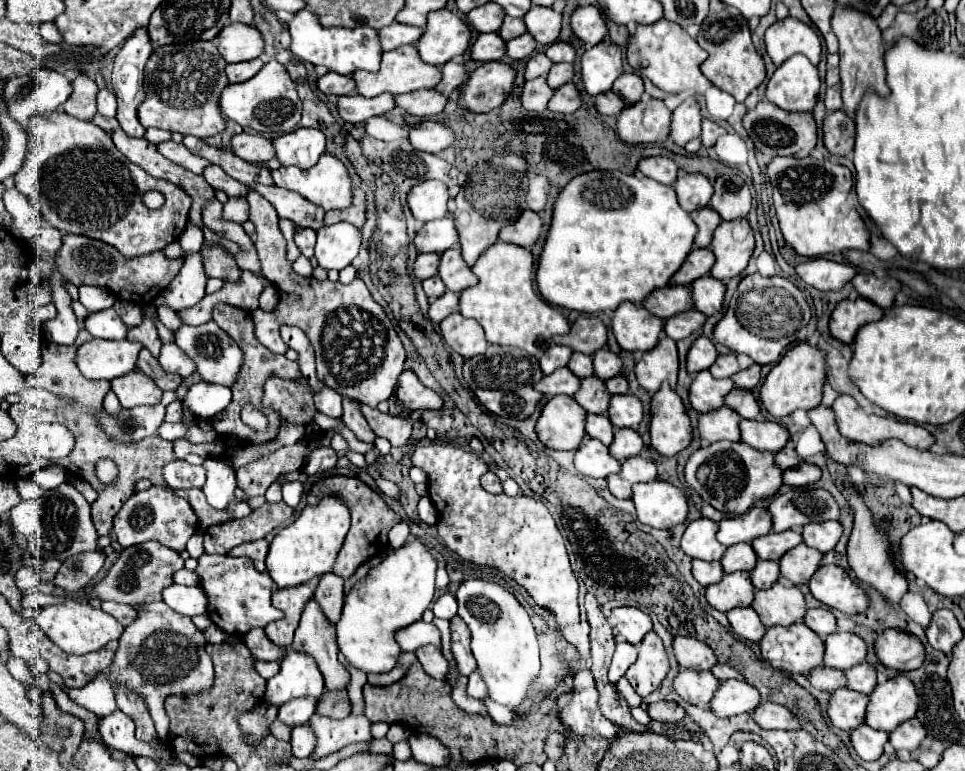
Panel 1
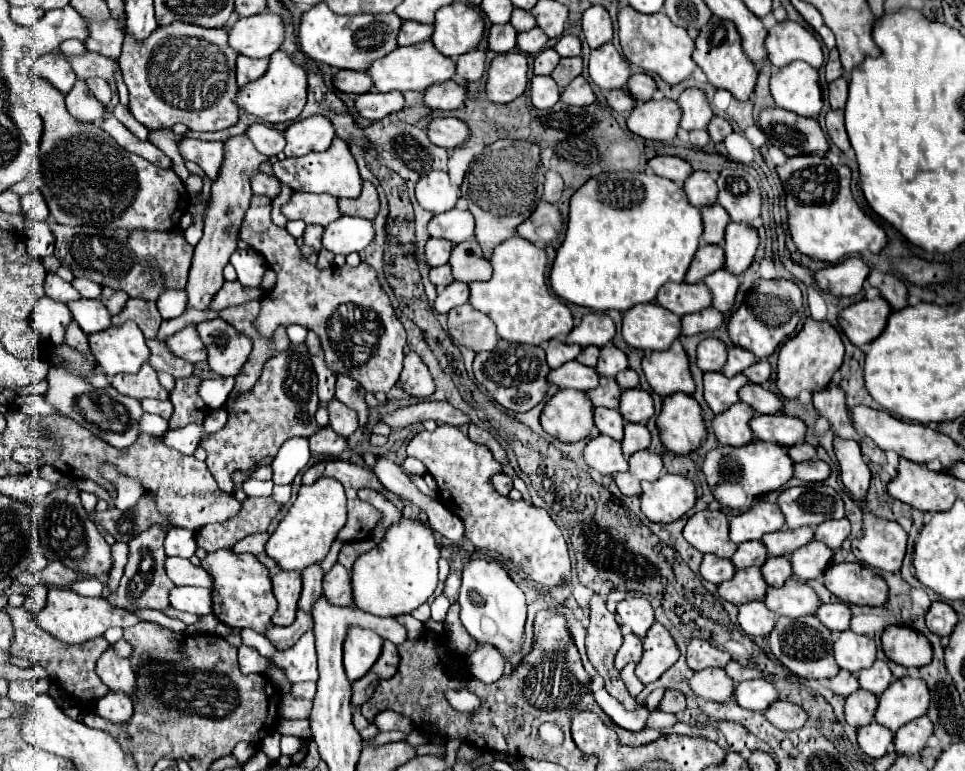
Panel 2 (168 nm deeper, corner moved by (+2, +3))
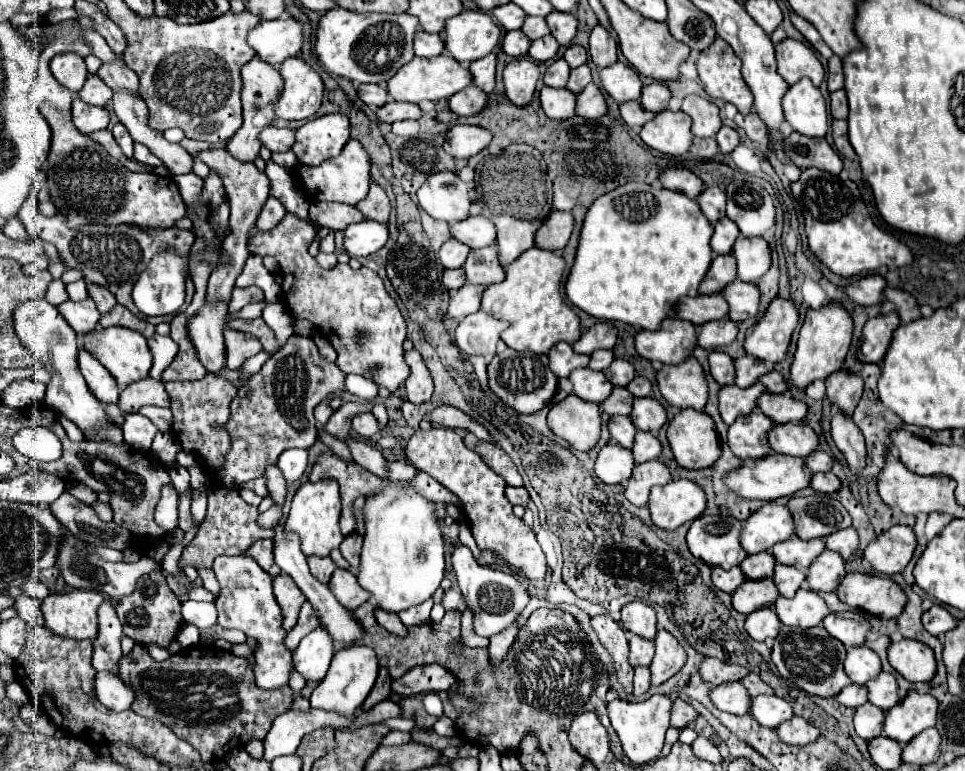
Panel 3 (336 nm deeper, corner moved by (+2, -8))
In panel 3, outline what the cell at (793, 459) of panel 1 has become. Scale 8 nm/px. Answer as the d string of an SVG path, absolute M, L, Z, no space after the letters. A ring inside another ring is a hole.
M813 451L811 455L805 457L805 465L811 469L811 473L819 473L819 471L829 471L833 465L833 457L825 451Z

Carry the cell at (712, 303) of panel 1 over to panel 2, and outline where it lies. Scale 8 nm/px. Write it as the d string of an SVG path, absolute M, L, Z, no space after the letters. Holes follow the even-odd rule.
M717 270L717 274L707 276L703 282L707 284L707 288L715 296L713 308L717 308L719 312L731 310L731 306L735 302L735 296L737 296L737 290L739 290L739 284L741 284L739 276L729 274L727 270Z

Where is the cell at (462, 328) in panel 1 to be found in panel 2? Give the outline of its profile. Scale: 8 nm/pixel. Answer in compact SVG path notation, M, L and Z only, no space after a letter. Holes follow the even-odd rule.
M471 304L457 306L447 316L449 316L447 320L449 334L457 344L475 352L483 352L483 350L493 350L495 344L499 342L491 318L475 310Z

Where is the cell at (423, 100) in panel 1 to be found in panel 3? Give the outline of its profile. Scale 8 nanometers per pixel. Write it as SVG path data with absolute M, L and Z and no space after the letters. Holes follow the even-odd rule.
M469 85L467 89L455 93L451 99L449 99L449 109L455 113L455 115L475 115L479 113L487 103L487 93L483 93L479 87L475 85Z

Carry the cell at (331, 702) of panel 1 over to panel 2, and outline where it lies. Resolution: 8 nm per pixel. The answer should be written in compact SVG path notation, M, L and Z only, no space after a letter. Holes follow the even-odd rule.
M369 672L369 674L363 676L361 680L353 682L353 698L351 698L351 704L353 704L355 708L359 708L361 704L365 704L365 702L373 696L375 686L377 686L379 680L381 680L381 678L379 678L377 674Z

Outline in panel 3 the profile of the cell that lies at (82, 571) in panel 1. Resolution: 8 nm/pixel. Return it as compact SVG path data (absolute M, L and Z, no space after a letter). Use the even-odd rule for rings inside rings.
M29 577L27 583L23 585L23 591L29 595L29 597L35 597L35 599L45 599L49 595L49 589L37 579L37 577Z

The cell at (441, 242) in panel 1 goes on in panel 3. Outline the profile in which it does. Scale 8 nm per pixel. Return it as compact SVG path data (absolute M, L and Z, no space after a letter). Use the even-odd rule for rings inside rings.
M469 217L467 221L457 221L449 225L449 235L463 241L471 249L487 247L495 241L495 227L487 217Z

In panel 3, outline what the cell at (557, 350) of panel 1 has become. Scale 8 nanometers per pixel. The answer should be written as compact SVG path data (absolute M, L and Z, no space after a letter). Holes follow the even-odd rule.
M557 343L549 353L549 369L557 377L569 377L573 369L587 367L589 355L577 355L569 343Z

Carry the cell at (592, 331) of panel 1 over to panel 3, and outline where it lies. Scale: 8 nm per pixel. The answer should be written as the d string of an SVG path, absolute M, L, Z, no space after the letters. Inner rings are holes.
M595 323L589 327L577 343L573 343L575 353L591 355L597 349L613 349L617 341L617 329L613 323Z

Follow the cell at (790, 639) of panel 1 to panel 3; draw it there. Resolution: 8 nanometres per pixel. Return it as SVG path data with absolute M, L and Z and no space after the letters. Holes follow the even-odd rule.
M783 625L779 635L775 637L771 659L777 665L783 679L791 679L799 689L803 689L809 695L835 697L845 685L851 683L851 679L843 671L845 647L835 637L831 637L823 627L799 629Z

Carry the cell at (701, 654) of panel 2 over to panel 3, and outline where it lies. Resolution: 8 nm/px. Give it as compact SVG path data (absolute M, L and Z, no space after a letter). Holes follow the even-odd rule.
M705 657L705 661L701 661L701 665L699 665L699 675L703 677L705 683L711 683L713 687L727 683L727 681L739 681L747 673L749 671L741 665L729 665L719 659L713 659L713 657L709 657L709 659Z

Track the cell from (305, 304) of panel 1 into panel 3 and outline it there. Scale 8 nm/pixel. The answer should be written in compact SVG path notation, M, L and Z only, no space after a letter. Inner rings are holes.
M285 213L283 221L271 231L261 231L257 227L251 229L247 247L249 253L261 257L271 255L277 259L283 275L281 299L291 309L293 321L309 321L321 331L325 339L329 339L339 355L335 365L339 365L343 373L371 373L379 387L395 393L409 377L409 367L403 361L405 321L401 311L385 291L381 277L371 269L361 267L355 271L349 265L321 269L307 253L307 247L313 239L313 225L293 213Z

